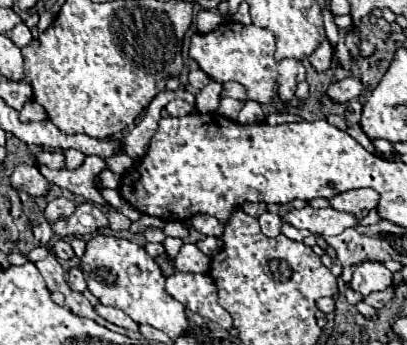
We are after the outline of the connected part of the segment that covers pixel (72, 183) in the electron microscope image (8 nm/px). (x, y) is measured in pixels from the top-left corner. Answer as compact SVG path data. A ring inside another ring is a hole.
M91 155L91 157L85 157L83 165L73 169L73 171L69 171L69 169L53 171L53 169L49 169L45 165L39 165L39 171L49 183L59 185L61 189L69 189L71 193L85 197L91 203L105 205L105 199L95 189L95 175L99 175L99 171L103 171L105 167L107 167L107 163L101 157Z

